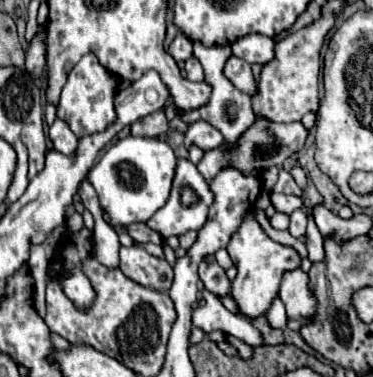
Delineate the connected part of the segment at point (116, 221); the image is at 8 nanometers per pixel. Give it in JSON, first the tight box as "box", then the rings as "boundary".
{"box":[87,135,177,233],"boundary":[[[129,135],[109,147],[109,151],[91,169],[87,179],[95,187],[101,209],[109,215],[111,227],[121,233],[131,223],[145,223],[157,209],[167,203],[175,167],[177,157],[165,141]]]}

